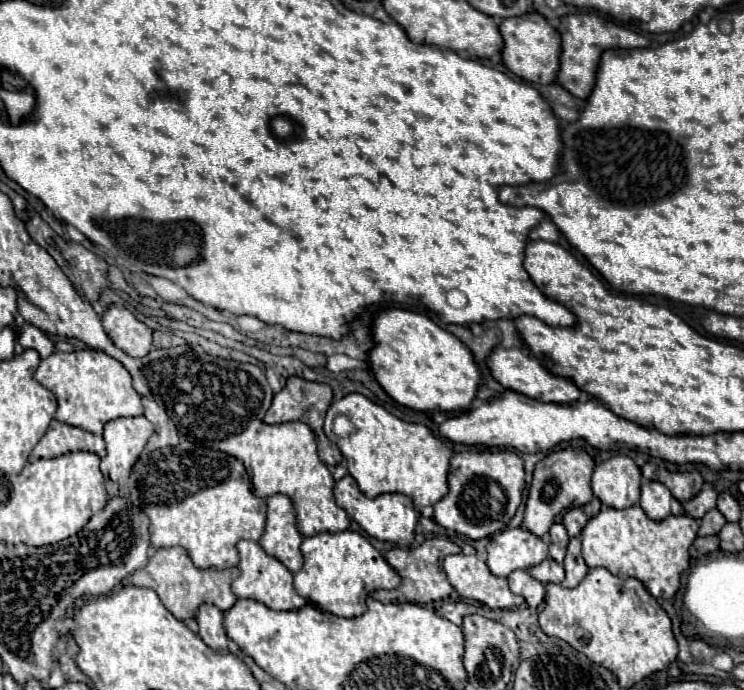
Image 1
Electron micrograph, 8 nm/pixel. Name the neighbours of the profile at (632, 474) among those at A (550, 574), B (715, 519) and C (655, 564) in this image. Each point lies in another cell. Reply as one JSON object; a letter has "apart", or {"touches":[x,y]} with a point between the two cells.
{"A":"apart","B":"apart","C":{"touches":[618,508]}}

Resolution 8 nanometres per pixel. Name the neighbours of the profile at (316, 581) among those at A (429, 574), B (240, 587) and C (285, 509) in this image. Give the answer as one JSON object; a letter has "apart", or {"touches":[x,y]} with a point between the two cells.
{"A":{"touches":[393,570]},"B":{"touches":[297,591]},"C":{"touches":[301,556]}}

